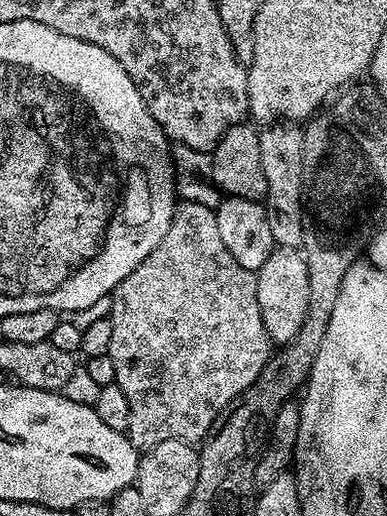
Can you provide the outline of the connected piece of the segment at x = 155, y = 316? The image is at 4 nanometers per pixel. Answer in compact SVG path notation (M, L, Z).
M181 201L177 205L176 211L172 213L170 228L166 228L166 236L162 236L162 244L158 244L158 248L154 248L154 252L150 252L150 256L146 256L146 260L142 260L142 264L138 264L138 268L134 268L134 272L130 272L130 276L126 276L126 280L122 280L122 284L116 286L110 295L111 302L110 317L114 336L110 340L107 354L110 360L114 360L114 385L122 388L126 400L130 403L130 424L126 431L128 439L140 452L154 448L154 444L162 444L162 440L199 443L210 432L219 414L239 394L246 392L246 388L250 388L254 380L258 380L258 372L266 368L269 358L274 353L274 343L266 332L266 324L262 324L262 311L258 309L258 284L255 273L242 268L242 264L238 264L234 256L230 256L230 251L226 249L226 244L222 244L222 235L218 232L215 209L206 204Z

